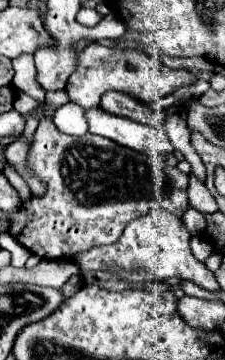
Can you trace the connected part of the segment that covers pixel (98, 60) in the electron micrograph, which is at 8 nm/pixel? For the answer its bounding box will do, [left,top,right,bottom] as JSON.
[65,42,197,108]

